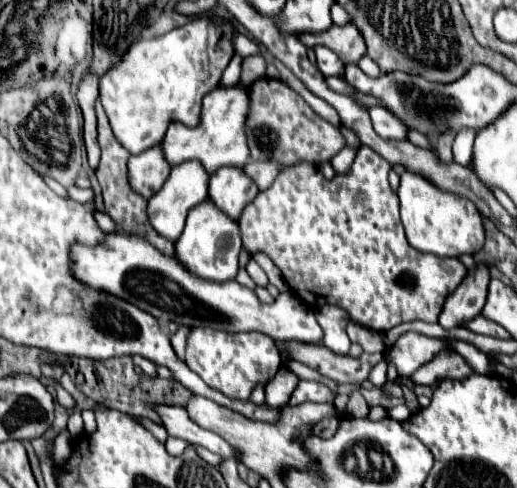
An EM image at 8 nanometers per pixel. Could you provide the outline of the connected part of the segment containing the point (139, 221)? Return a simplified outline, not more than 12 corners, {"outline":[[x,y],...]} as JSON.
{"outline":[[95,103],[101,163],[95,171],[107,215],[161,253],[175,243],[151,227],[147,199],[129,187],[129,151]]}

